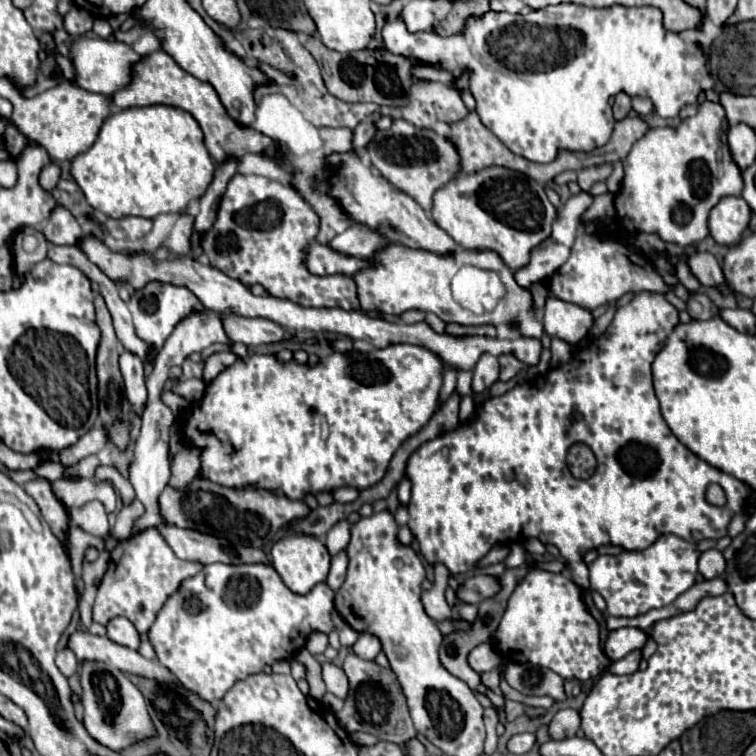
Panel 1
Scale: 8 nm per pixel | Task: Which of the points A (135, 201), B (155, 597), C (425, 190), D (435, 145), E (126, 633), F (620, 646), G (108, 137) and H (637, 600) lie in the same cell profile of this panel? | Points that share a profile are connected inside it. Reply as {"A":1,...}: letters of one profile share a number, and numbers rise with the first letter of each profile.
{"A":1,"B":2,"C":3,"D":3,"E":4,"F":5,"G":1,"H":6}

